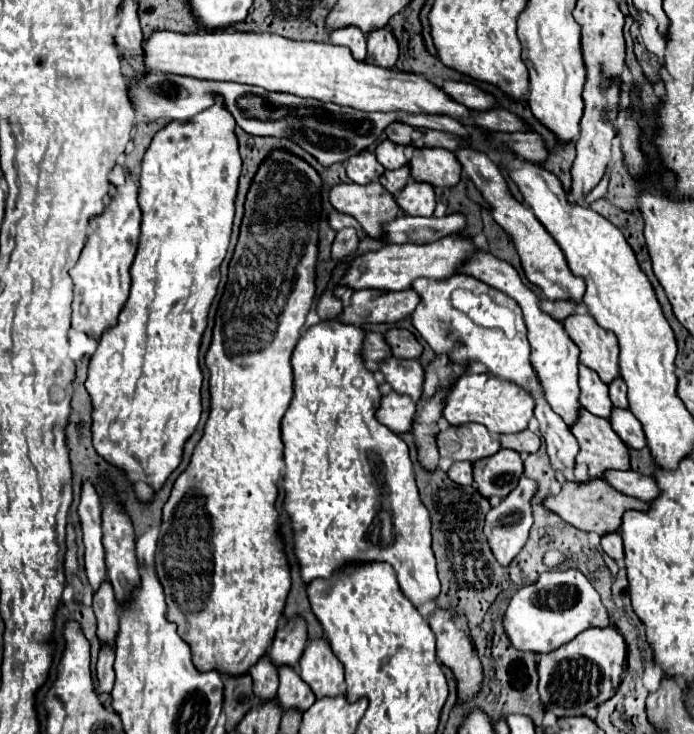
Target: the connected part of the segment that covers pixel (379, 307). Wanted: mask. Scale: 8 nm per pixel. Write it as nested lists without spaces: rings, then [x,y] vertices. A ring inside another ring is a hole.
[[[363,289],[353,293],[351,305],[343,309],[341,319],[353,325],[395,323],[403,317],[409,317],[419,303],[421,297],[413,289],[405,289],[405,291]]]

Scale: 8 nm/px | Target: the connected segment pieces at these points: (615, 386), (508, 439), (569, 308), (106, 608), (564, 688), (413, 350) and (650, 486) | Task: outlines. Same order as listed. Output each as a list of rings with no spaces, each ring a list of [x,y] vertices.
[[[615,377],[609,383],[609,397],[615,407],[627,407],[627,387],[625,387],[623,377]]]
[[[529,429],[513,433],[513,435],[501,435],[499,441],[501,441],[501,447],[515,449],[519,453],[535,453],[541,447],[539,437],[533,431],[529,431]]]
[[[541,297],[541,307],[543,307],[545,313],[549,313],[557,321],[563,321],[567,315],[571,315],[575,311],[575,305],[569,303],[569,301],[557,301],[557,303],[553,303],[553,301],[545,299],[545,297]]]
[[[105,579],[97,591],[97,595],[93,597],[93,611],[97,617],[97,635],[99,641],[107,641],[113,643],[115,635],[117,635],[117,599],[115,599],[115,591],[109,579]]]
[[[589,629],[577,635],[577,639],[561,645],[559,649],[539,657],[539,695],[547,711],[557,717],[585,715],[589,709],[599,707],[611,699],[621,683],[625,669],[627,645],[617,629]]]
[[[389,329],[385,341],[393,347],[393,357],[397,359],[419,359],[423,353],[421,343],[407,329]]]
[[[609,469],[603,473],[603,479],[615,487],[617,491],[625,493],[625,495],[631,495],[631,497],[637,497],[641,501],[651,501],[659,495],[659,487],[655,483],[653,477],[647,477],[647,475],[641,475],[641,473],[635,473],[635,471],[615,471],[615,469]]]

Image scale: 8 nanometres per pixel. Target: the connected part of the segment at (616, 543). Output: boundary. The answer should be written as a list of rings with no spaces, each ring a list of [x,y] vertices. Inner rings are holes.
[[[613,531],[613,533],[607,533],[601,537],[601,547],[603,551],[613,557],[613,559],[619,559],[623,555],[623,541],[621,541],[621,535],[619,531]]]

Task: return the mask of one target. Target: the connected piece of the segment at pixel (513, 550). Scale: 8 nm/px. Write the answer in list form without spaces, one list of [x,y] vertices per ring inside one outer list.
[[[521,477],[519,479],[519,485],[497,505],[493,507],[487,517],[485,517],[485,537],[489,541],[489,547],[495,555],[495,559],[503,565],[503,567],[509,567],[509,563],[519,555],[519,551],[523,549],[523,545],[527,543],[529,539],[529,531],[531,531],[531,525],[533,525],[533,515],[531,515],[531,497],[535,495],[537,491],[537,485],[535,481],[527,479],[527,477]]]

